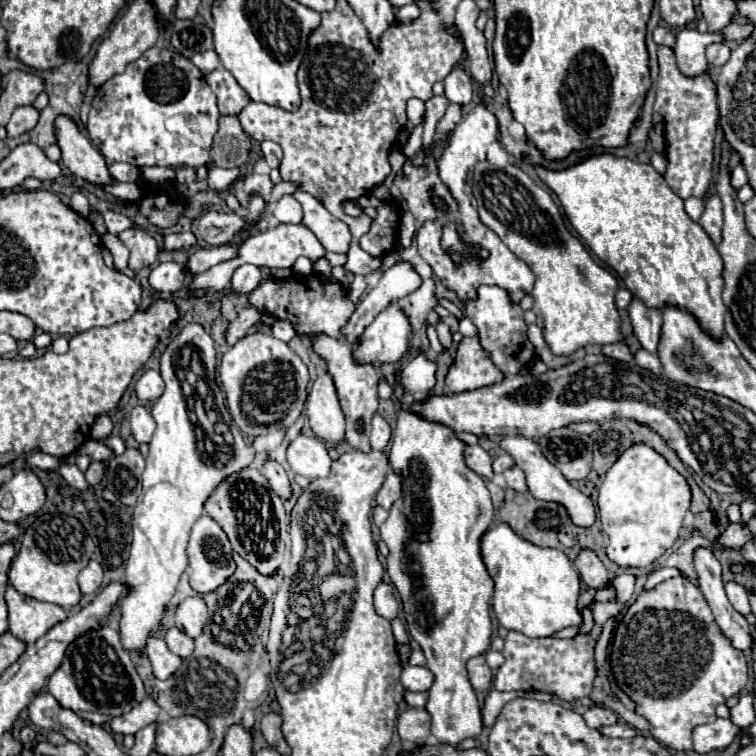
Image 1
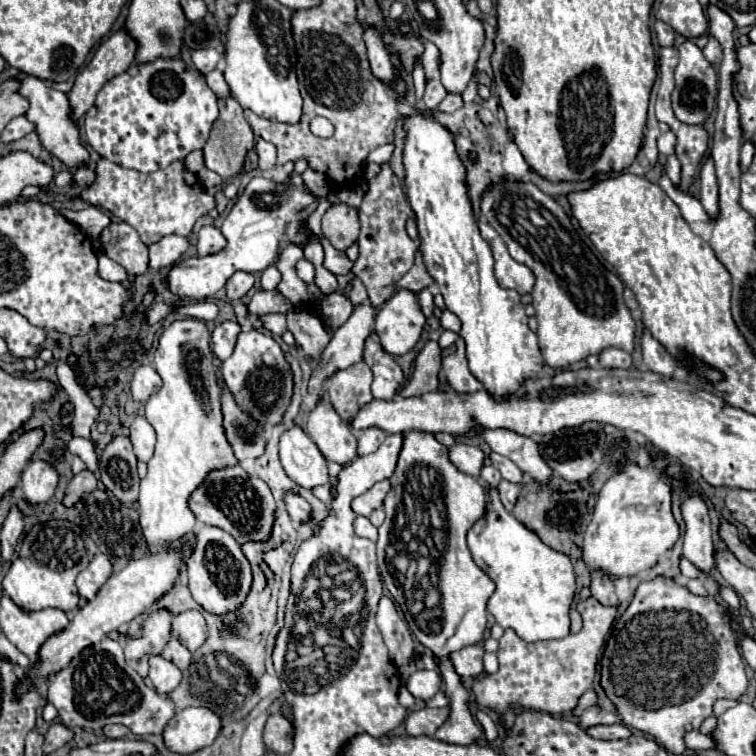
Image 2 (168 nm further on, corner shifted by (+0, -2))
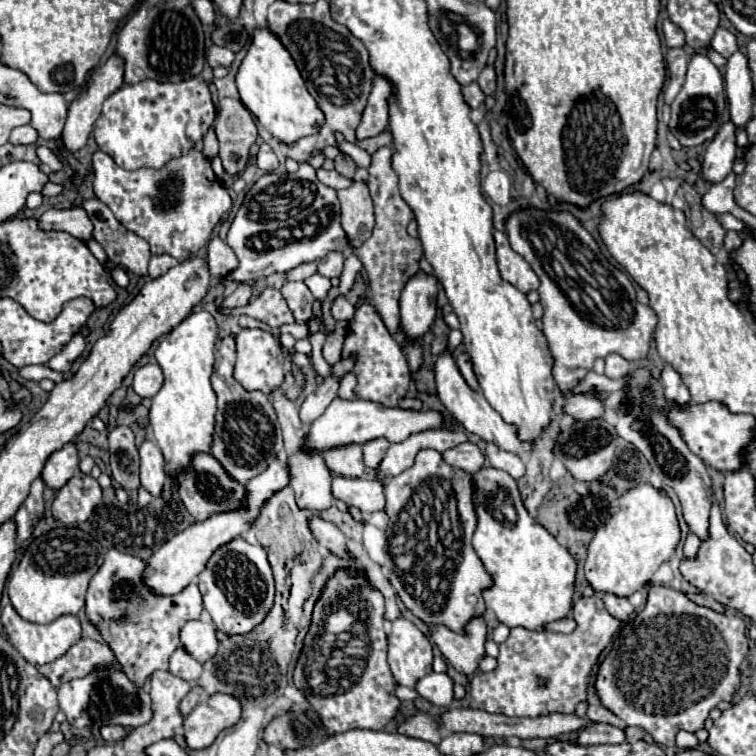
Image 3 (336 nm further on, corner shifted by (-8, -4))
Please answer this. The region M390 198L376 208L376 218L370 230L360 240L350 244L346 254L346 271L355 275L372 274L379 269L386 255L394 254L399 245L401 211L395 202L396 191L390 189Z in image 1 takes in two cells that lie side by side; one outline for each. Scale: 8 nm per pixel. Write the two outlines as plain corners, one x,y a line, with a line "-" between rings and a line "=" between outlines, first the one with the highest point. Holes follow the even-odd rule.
390,189
390,198
376,208
376,218
372,220
370,230
358,240
360,247
371,257
380,259
394,254
399,245
401,211
395,202
396,191
=
354,241
350,244
349,251
346,254
346,263
343,267
346,271
354,273
355,275
368,275
372,274
374,270
379,269
382,260
378,257
371,257
369,253
366,253
358,241

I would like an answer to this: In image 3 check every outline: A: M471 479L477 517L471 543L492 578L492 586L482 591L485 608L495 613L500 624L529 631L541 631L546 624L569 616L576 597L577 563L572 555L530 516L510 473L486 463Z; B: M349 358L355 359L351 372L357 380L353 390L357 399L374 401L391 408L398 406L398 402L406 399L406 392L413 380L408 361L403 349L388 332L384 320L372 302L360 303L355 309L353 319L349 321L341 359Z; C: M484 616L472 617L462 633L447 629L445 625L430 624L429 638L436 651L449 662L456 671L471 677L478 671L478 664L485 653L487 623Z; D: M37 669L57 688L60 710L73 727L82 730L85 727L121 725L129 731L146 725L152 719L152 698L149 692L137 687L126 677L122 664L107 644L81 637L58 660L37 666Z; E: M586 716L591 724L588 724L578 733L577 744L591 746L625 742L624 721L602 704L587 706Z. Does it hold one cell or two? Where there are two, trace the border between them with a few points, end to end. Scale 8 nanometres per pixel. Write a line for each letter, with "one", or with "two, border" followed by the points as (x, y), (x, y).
A: one
B: one
C: one
D: two, border (122, 672), (111, 671), (108, 668), (95, 669), (86, 676), (63, 682), (57, 688)
E: two, border (591, 722), (608, 723), (622, 728)

